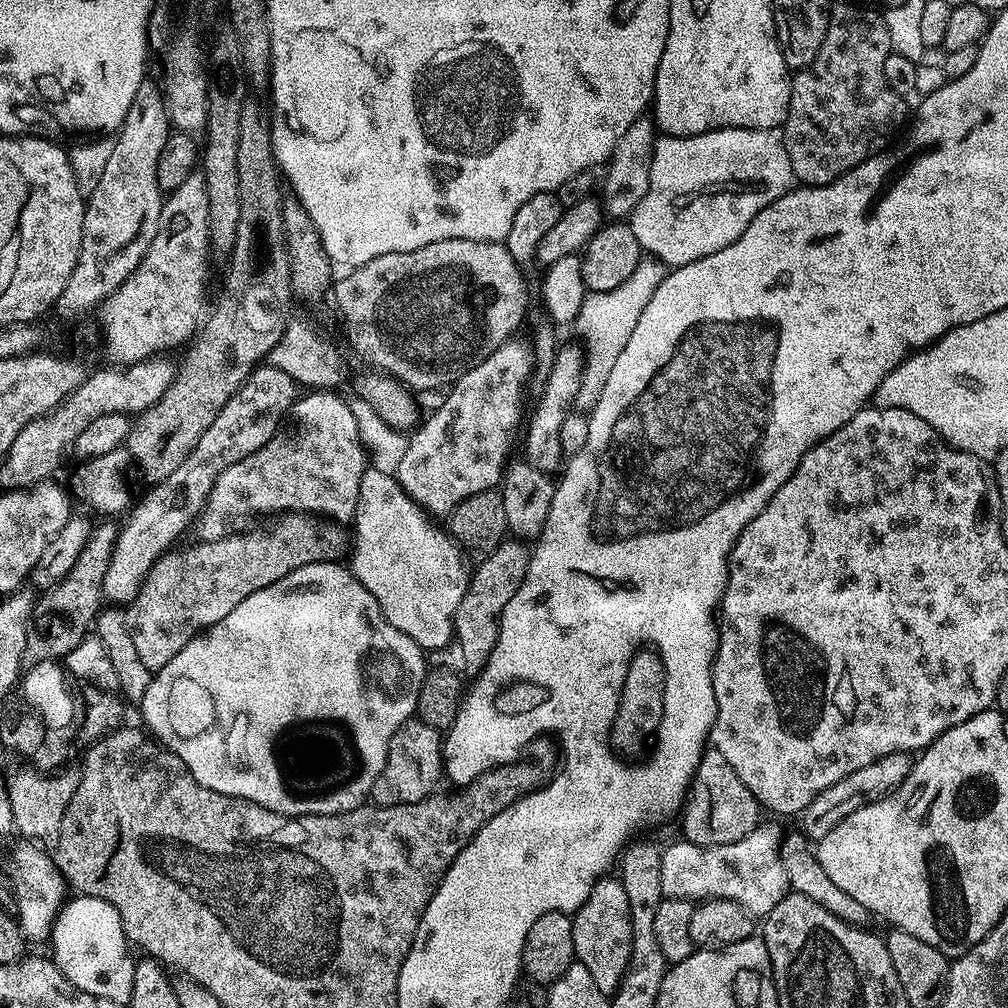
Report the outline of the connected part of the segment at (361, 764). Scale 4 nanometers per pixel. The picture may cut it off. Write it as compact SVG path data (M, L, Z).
M331 560L303 564L298 570L286 574L286 578L250 594L250 598L242 598L242 602L238 602L238 606L234 606L234 610L230 610L222 622L214 622L214 626L186 642L186 646L182 646L182 650L178 650L178 654L174 654L174 658L170 658L170 662L166 662L166 666L153 675L146 694L138 701L138 708L144 715L143 727L168 751L182 758L186 770L190 770L192 777L202 786L293 818L342 814L361 807L371 797L374 782L378 774L382 774L382 766L386 766L390 738L394 738L397 730L409 723L415 713L418 690L426 671L426 652L406 638L406 634L394 630L394 626L386 622L374 594L370 594L370 590L366 590L366 586L354 578L351 567L344 565L343 568L342 565Z

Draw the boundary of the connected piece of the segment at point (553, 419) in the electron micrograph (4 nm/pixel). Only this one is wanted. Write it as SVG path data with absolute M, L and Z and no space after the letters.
M579 343L577 345L568 344L565 348L563 345L557 347L556 357L550 366L550 374L543 377L544 389L540 392L540 401L537 402L533 412L531 409L526 420L526 431L522 436L525 452L523 455L528 463L538 470L549 474L556 474L561 471L562 461L565 459L561 437L562 418L566 418L566 414L577 403L584 378L584 366L585 349Z

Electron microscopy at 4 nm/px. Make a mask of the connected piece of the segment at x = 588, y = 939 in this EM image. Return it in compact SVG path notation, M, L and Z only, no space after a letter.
M601 878L590 890L586 902L582 902L580 909L572 916L572 929L574 930L574 950L576 960L586 971L594 977L598 990L605 994L615 992L626 974L626 966L630 962L630 950L632 949L632 927L630 926L630 898L626 898L626 890L621 886L619 879Z

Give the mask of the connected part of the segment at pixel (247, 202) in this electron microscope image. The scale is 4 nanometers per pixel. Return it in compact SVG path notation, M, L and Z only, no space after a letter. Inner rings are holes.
M246 98L242 102L242 115L238 117L238 198L240 199L240 209L238 210L238 230L236 231L236 243L230 249L232 255L232 265L228 268L228 281L224 284L224 289L220 292L220 301L217 302L216 308L212 308L210 315L216 319L216 328L199 329L198 335L195 337L196 342L189 348L188 353L184 356L184 365L179 365L175 379L166 390L166 394L162 394L162 398L156 404L152 404L149 408L135 419L132 429L128 431L128 439L126 447L131 463L140 467L140 472L144 475L145 485L151 486L157 484L160 480L170 478L170 474L174 474L174 470L178 470L178 466L182 466L182 462L186 462L186 458L190 454L190 450L194 450L194 446L198 446L198 438L202 438L202 434L206 434L206 426L210 426L210 422L214 422L214 418L218 418L218 410L222 410L222 406L226 406L226 402L236 391L240 389L241 384L247 380L248 375L261 363L260 360L273 347L279 345L280 339L284 337L284 332L290 323L290 315L288 311L292 308L292 296L294 297L294 289L292 286L292 266L288 259L288 246L284 234L284 208L280 204L280 184L282 188L282 173L276 166L276 155L272 149L272 117L269 109L260 100L252 100Z

